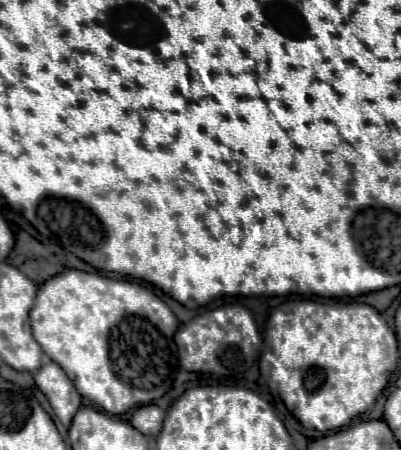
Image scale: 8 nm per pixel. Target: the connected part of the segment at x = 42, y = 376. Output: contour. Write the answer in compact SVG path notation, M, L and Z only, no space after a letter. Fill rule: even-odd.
M50 362L36 372L34 380L36 386L46 394L56 418L68 428L74 414L82 406L82 396L78 390L74 390L70 378L66 378L64 370L56 362Z

